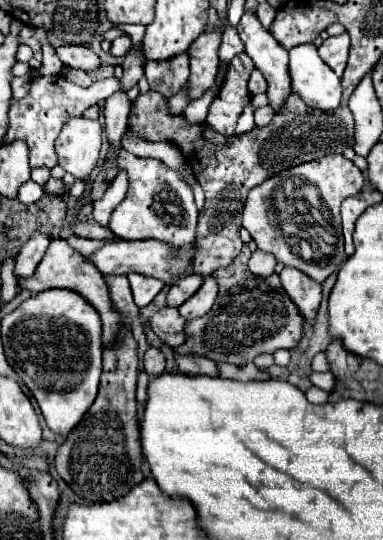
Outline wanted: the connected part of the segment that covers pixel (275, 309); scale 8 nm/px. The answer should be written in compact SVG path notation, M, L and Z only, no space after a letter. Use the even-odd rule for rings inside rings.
M244 245L242 253L228 265L212 273L218 283L218 297L210 313L186 323L186 343L174 349L180 355L202 355L218 363L232 363L244 367L262 353L278 349L292 349L302 335L302 317L280 285L280 277L256 277L248 271L250 249Z

